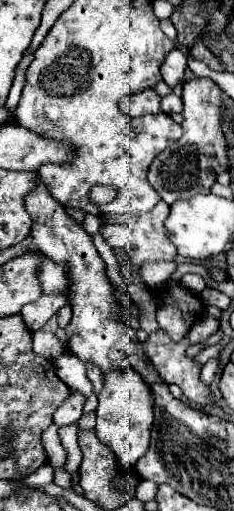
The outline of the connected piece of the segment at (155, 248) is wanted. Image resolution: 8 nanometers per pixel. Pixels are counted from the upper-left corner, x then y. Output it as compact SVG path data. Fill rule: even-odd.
M159 201L148 213L139 216L129 215L129 227L133 229L133 239L129 247L122 249L135 267L141 267L143 261L159 261L159 259L173 261L177 257L175 247L167 241L167 231L163 229L163 221L167 219L167 215L169 215L169 205L165 201Z

